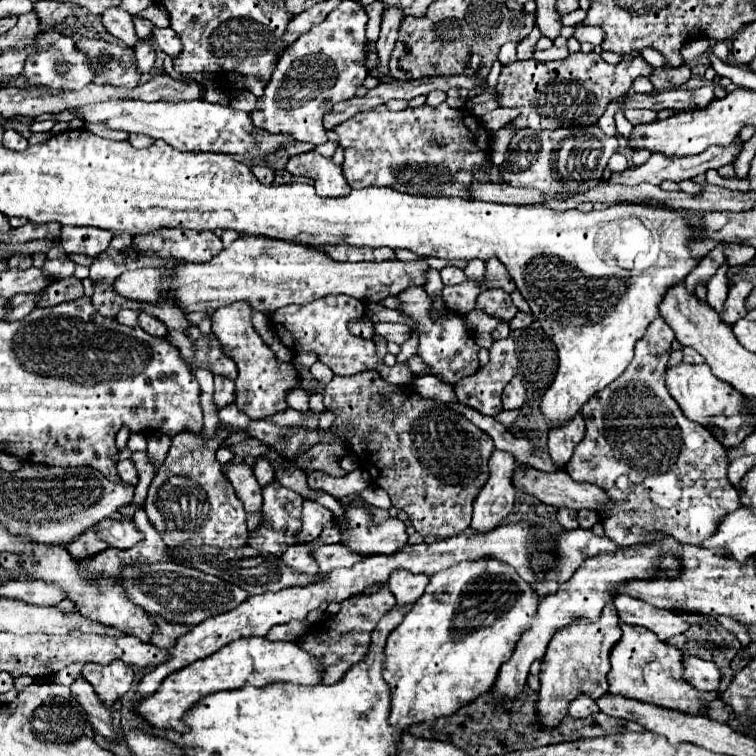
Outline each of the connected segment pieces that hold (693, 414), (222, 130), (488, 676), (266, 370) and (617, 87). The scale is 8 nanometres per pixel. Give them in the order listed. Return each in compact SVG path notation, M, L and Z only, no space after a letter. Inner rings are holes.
M679 362L677 366L667 368L665 384L667 384L669 394L675 398L675 402L681 406L681 410L687 418L699 422L701 426L719 426L721 430L727 430L727 434L723 434L723 438L719 438L719 442L723 446L737 446L755 428L755 426L751 426L747 408L741 406L743 394L739 394L733 386L729 386L727 382L713 376L713 372L707 364Z
M105 100L97 104L85 104L71 108L79 120L85 122L103 122L113 130L145 134L151 138L165 140L177 150L183 152L225 152L239 154L243 159L261 158L263 154L275 154L279 148L293 144L295 138L289 134L269 134L259 130L247 112L235 110L231 106L211 104L207 100L189 100L189 102L143 102L143 100Z
M463 562L463 566L451 566L431 576L425 594L411 606L403 622L387 638L385 666L395 678L389 722L403 730L411 724L433 722L439 716L453 714L463 702L471 702L491 690L501 664L511 658L517 640L535 620L539 602L537 592L527 586L511 566L503 566L503 562L477 562L475 566Z
M233 302L231 306L223 306L215 311L211 318L212 333L219 340L221 348L225 354L231 354L231 358L237 364L239 376L235 380L235 406L247 414L251 420L259 420L265 416L271 416L277 412L286 410L289 406L286 403L286 394L291 388L300 386L298 373L294 369L291 362L279 362L275 358L275 354L269 350L269 346L265 346L265 342L261 340L261 336L253 330L251 326L251 306L247 302Z
M577 52L555 62L537 62L535 58L517 60L501 70L497 82L497 102L501 108L519 110L519 116L507 122L513 130L587 128L601 118L613 98L621 98L629 92L637 76L649 76L651 70L653 68L641 56L635 56L631 62L609 64L595 52Z

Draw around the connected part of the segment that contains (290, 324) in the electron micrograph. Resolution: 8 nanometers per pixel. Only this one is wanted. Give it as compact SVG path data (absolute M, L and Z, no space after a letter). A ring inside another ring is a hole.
M343 294L319 298L305 306L295 306L295 304L285 306L271 314L273 326L275 326L281 342L291 352L315 352L319 356L319 362L327 364L339 376L365 372L365 370L377 368L380 364L379 359L375 358L375 344L371 340L353 336L349 332L349 318L363 318L363 316L365 316L365 304L359 302L357 298L343 296ZM281 316L283 316L283 320L279 322ZM287 342L293 342L293 344L287 344Z

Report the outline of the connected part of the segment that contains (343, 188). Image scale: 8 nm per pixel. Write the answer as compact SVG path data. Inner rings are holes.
M315 150L297 154L289 158L287 170L291 174L309 176L315 180L315 190L319 196L345 196L351 192L351 186L347 184L341 166L335 166L331 158L323 158Z

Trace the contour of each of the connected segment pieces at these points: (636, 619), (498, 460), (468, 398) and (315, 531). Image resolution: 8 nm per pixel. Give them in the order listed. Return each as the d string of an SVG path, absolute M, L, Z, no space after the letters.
M617 596L615 606L619 610L621 622L633 624L633 626L643 626L643 628L655 632L661 642L665 642L671 636L683 634L689 628L689 624L679 614L673 614L671 610L657 608L653 604L647 604L643 600L637 600L631 596Z
M495 450L489 458L489 480L473 502L471 528L477 532L493 530L511 512L515 488L511 484L515 458L509 452Z
M505 338L505 340L495 340L493 346L489 348L489 362L477 370L475 374L467 376L467 378L461 378L461 382L453 384L453 392L457 396L457 400L465 406L471 406L483 414L489 414L489 416L497 416L503 406L501 406L501 394L503 394L503 388L509 384L509 380L515 376L517 372L517 352L515 352L515 342L513 338Z
M303 500L303 512L301 512L301 532L295 534L297 540L301 542L309 542L313 538L317 538L323 530L325 524L333 522L335 516L331 510L327 510L321 504L315 504L311 500Z

